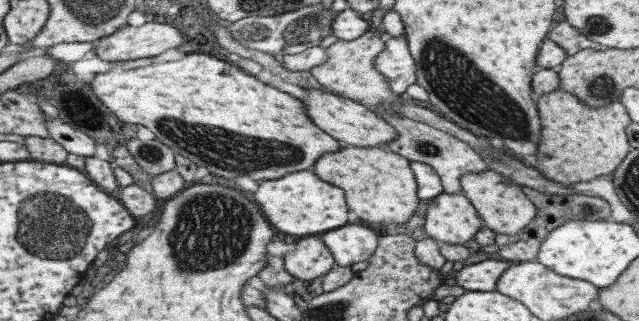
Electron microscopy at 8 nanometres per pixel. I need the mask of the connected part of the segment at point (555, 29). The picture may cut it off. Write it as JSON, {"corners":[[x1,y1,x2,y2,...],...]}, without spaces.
{"corners":[[562,16,555,19,546,38,550,39,550,41,557,45,560,45,560,47,567,53,567,56,583,49,603,49,601,45,592,42,589,38,586,38,586,36,580,34,574,26,570,26]]}

